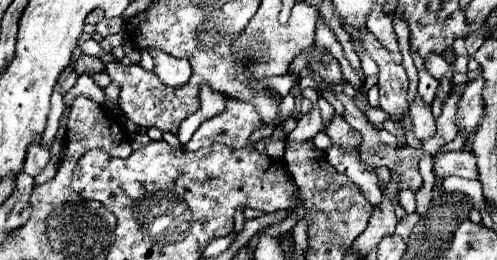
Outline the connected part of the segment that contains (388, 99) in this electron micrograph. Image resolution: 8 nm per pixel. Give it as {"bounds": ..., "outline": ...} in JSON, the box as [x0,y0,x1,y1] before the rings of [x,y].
{"bounds":[345,24,409,126],"outline":[[[345,24],[345,30],[361,40],[365,52],[379,66],[379,106],[389,114],[391,122],[405,126],[403,120],[405,120],[405,114],[409,110],[409,104],[407,104],[409,80],[407,80],[405,68],[397,66],[391,60],[387,50],[383,50],[383,46],[377,42],[377,38],[369,30],[359,32],[349,24]]]}

